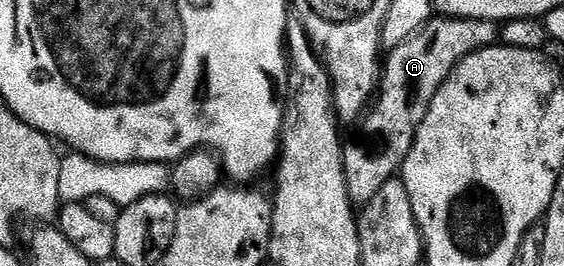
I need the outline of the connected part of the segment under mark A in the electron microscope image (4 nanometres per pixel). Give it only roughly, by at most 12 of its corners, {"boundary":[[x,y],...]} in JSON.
{"boundary":[[435,16],[385,55],[342,147],[361,208],[401,171],[436,92],[499,23]]}

